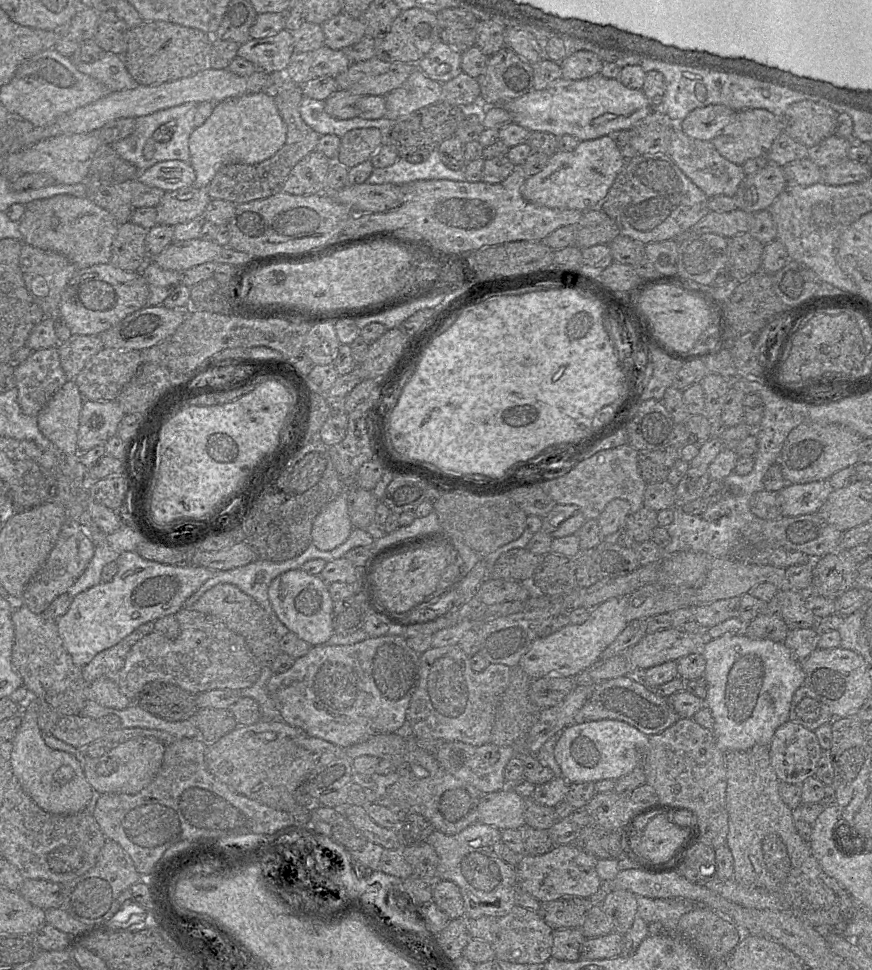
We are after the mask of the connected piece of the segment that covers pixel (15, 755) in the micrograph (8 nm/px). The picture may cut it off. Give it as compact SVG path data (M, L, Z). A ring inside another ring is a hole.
M30 697L21 707L22 722L12 740L11 766L23 791L41 809L51 814L68 815L83 811L92 797L93 789L84 775L81 764L81 753L80 758L76 758L74 755L51 749L46 745L37 721L39 710L39 700L37 698Z

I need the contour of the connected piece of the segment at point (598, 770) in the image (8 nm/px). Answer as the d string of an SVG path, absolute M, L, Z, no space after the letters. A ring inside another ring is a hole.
M598 720L571 724L559 735L554 756L562 777L569 784L618 780L639 763L639 754L646 753L649 737L631 725L618 720Z

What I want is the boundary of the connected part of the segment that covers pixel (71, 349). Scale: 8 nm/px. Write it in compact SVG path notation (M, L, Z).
M72 335L65 342L58 342L56 347L61 367L69 381L75 379L86 362L104 345L99 335Z

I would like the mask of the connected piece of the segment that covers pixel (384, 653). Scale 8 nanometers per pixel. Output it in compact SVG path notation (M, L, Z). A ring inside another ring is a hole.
M395 630L351 645L316 645L306 655L295 659L289 670L274 674L267 683L267 693L283 722L346 749L375 734L395 734L404 724L411 697L418 686L420 655Z

